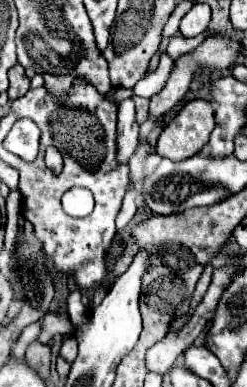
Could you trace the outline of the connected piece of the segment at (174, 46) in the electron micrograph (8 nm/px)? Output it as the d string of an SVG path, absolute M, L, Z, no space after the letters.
M205 33L203 35L197 35L197 37L191 37L191 39L189 37L183 37L183 35L173 35L171 41L169 41L169 47L167 47L167 53L171 55L171 59L181 57L183 53L195 49L199 45L199 41L203 41L203 37L205 37Z

